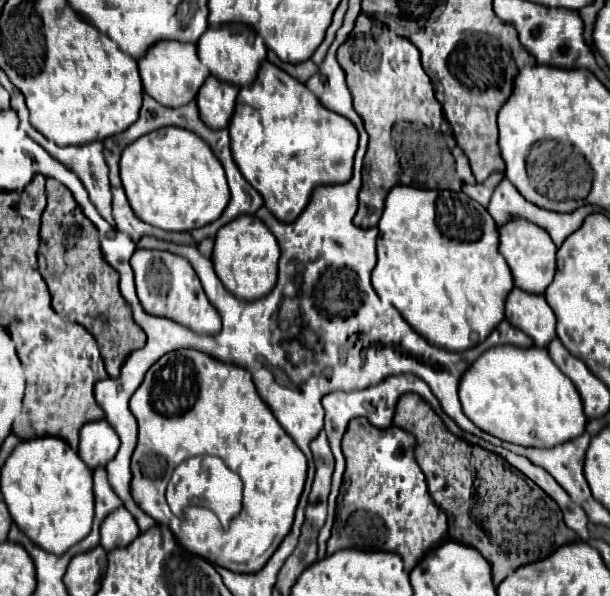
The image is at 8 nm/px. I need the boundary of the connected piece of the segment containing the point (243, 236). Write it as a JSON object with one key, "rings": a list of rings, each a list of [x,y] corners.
{"rings":[[[238,216],[218,230],[212,254],[214,270],[222,284],[242,300],[256,300],[266,296],[276,284],[280,248],[276,236],[266,228],[258,216]]]}

